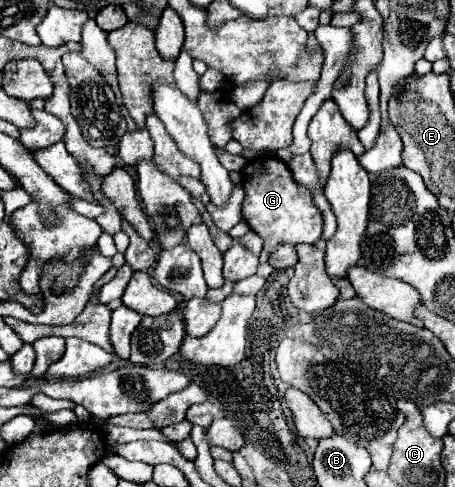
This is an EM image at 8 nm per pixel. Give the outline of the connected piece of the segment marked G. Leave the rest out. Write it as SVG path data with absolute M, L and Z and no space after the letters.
M278 157L248 161L242 169L242 187L246 193L242 203L244 221L264 239L264 249L270 253L268 263L274 269L294 267L298 261L294 247L298 243L316 243L322 235L322 215L314 205L312 191L300 187L300 183L292 179L288 165Z

